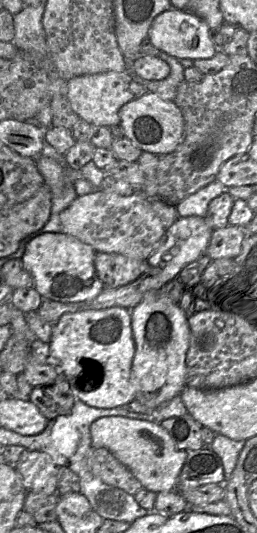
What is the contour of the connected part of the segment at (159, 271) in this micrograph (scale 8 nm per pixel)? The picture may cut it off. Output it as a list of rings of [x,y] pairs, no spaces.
[[[198,216],[180,217],[166,231],[161,246],[147,259],[146,272],[131,284],[117,289],[104,289],[92,300],[85,300],[88,306],[96,306],[96,310],[110,307],[132,309],[140,303],[149,291],[160,290],[167,282],[176,278],[180,271],[200,255],[206,254],[210,242],[212,229],[205,218]]]

